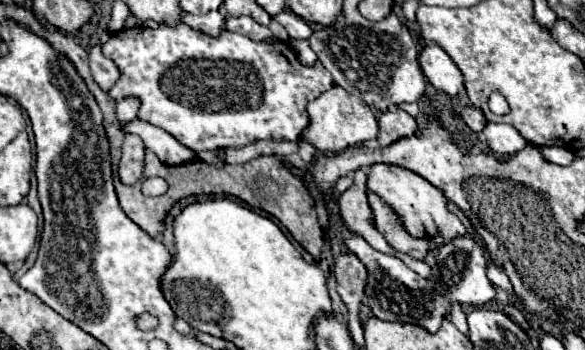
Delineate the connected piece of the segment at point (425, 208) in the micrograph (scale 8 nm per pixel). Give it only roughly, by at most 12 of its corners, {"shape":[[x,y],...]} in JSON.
{"shape":[[368,169],[368,191],[412,237],[466,235],[444,193],[414,171]]}

